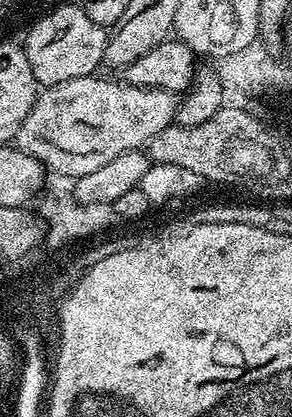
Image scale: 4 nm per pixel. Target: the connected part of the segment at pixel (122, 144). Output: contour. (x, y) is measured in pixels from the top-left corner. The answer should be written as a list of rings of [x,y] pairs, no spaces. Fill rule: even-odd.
[[[99,76],[69,79],[60,85],[44,88],[36,96],[25,123],[21,123],[19,128],[17,145],[30,157],[40,161],[44,170],[51,172],[52,169],[68,179],[84,177],[89,175],[89,171],[97,171],[97,167],[105,167],[109,159],[117,159],[117,155],[125,151],[150,146],[154,137],[173,124],[177,108],[176,94],[164,89],[142,89],[122,80],[106,81]]]

